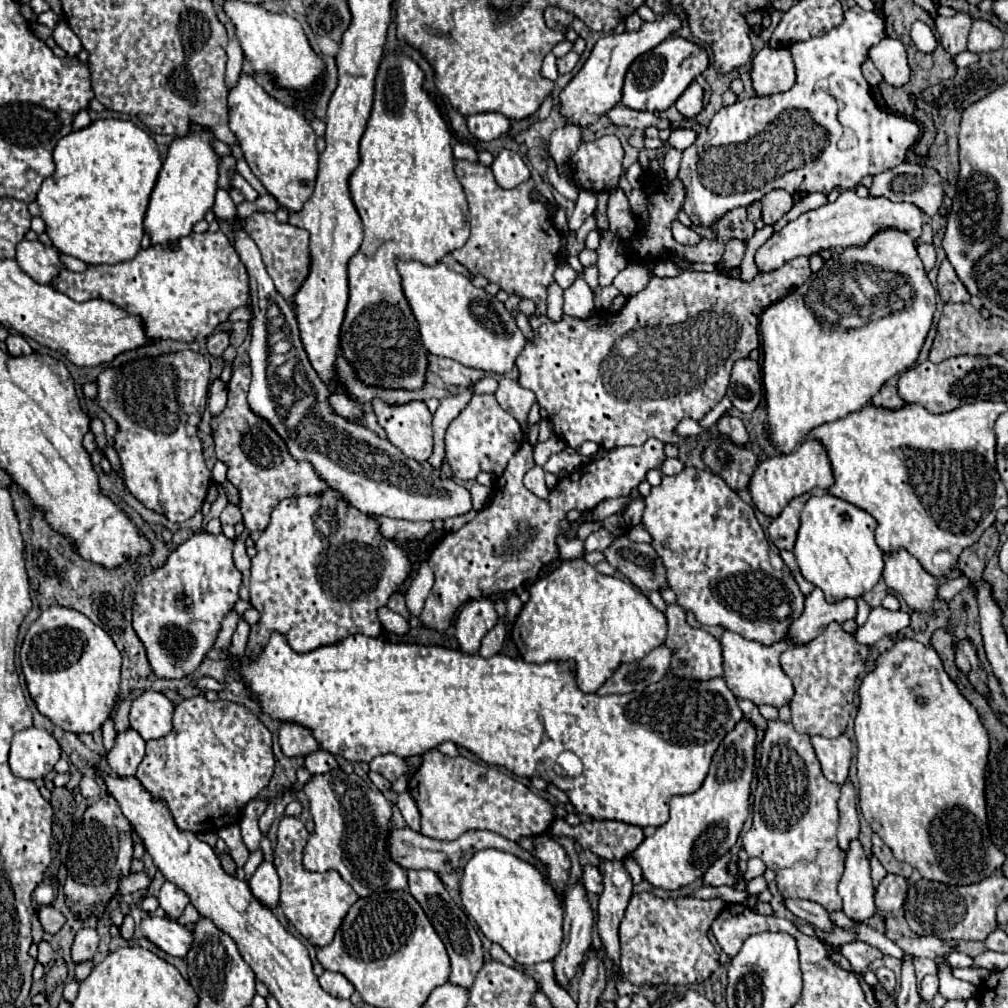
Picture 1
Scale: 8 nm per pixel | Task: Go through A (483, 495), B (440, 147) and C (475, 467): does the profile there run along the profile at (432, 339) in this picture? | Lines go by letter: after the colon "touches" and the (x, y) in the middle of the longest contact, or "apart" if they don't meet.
A: apart
B: touches (406, 298)
C: apart

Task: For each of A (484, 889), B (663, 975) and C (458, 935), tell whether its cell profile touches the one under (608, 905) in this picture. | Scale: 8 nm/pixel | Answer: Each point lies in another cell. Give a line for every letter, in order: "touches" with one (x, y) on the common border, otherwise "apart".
A: apart
B: touches (619, 930)
C: apart

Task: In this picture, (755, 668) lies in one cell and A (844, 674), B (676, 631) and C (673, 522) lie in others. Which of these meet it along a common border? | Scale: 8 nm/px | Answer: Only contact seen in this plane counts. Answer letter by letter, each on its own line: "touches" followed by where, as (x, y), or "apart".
A: touches (784, 671)
B: touches (722, 657)
C: touches (752, 640)

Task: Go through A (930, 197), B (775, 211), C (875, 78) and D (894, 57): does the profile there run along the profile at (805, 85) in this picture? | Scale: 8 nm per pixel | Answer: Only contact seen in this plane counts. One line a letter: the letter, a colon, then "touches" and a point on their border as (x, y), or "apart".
A: touches (890, 169)
B: touches (778, 188)
C: touches (864, 76)
D: touches (875, 45)

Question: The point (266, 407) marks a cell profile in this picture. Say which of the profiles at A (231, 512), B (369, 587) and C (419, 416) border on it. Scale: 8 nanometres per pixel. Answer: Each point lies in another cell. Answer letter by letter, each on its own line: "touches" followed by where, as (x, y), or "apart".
A: apart
B: touches (349, 501)
C: touches (404, 453)

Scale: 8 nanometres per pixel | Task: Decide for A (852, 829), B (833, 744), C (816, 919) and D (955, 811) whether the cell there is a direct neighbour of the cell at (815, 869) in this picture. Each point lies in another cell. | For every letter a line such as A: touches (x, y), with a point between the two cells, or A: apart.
A: touches (838, 823)
B: touches (820, 765)
C: touches (812, 901)
D: apart

